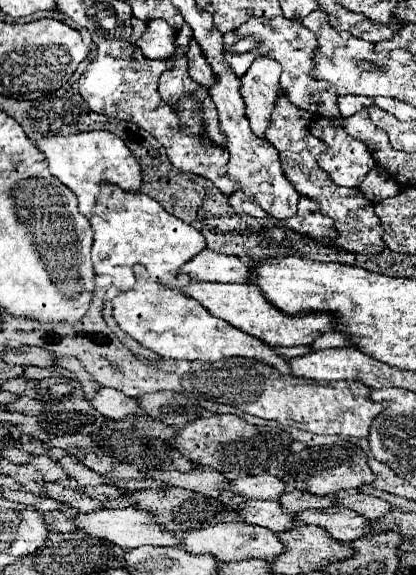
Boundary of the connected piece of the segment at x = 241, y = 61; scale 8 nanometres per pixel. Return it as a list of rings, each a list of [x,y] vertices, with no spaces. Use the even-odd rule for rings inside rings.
[[[275,16],[269,20],[267,18],[251,18],[243,26],[239,26],[239,30],[227,32],[223,36],[223,40],[225,40],[225,58],[237,76],[243,76],[255,58],[268,56],[278,61],[282,66],[280,88],[283,94],[287,94],[291,104],[295,104],[297,108],[301,108],[309,114],[315,114],[315,116],[327,116],[327,118],[339,118],[341,116],[339,106],[337,106],[335,86],[331,86],[329,82],[313,78],[313,68],[315,68],[313,58],[315,58],[315,50],[317,50],[317,38],[299,20],[289,20],[285,16]],[[247,36],[255,38],[255,50],[245,52],[245,54],[237,54],[233,50],[235,42],[239,38],[247,38]]]

